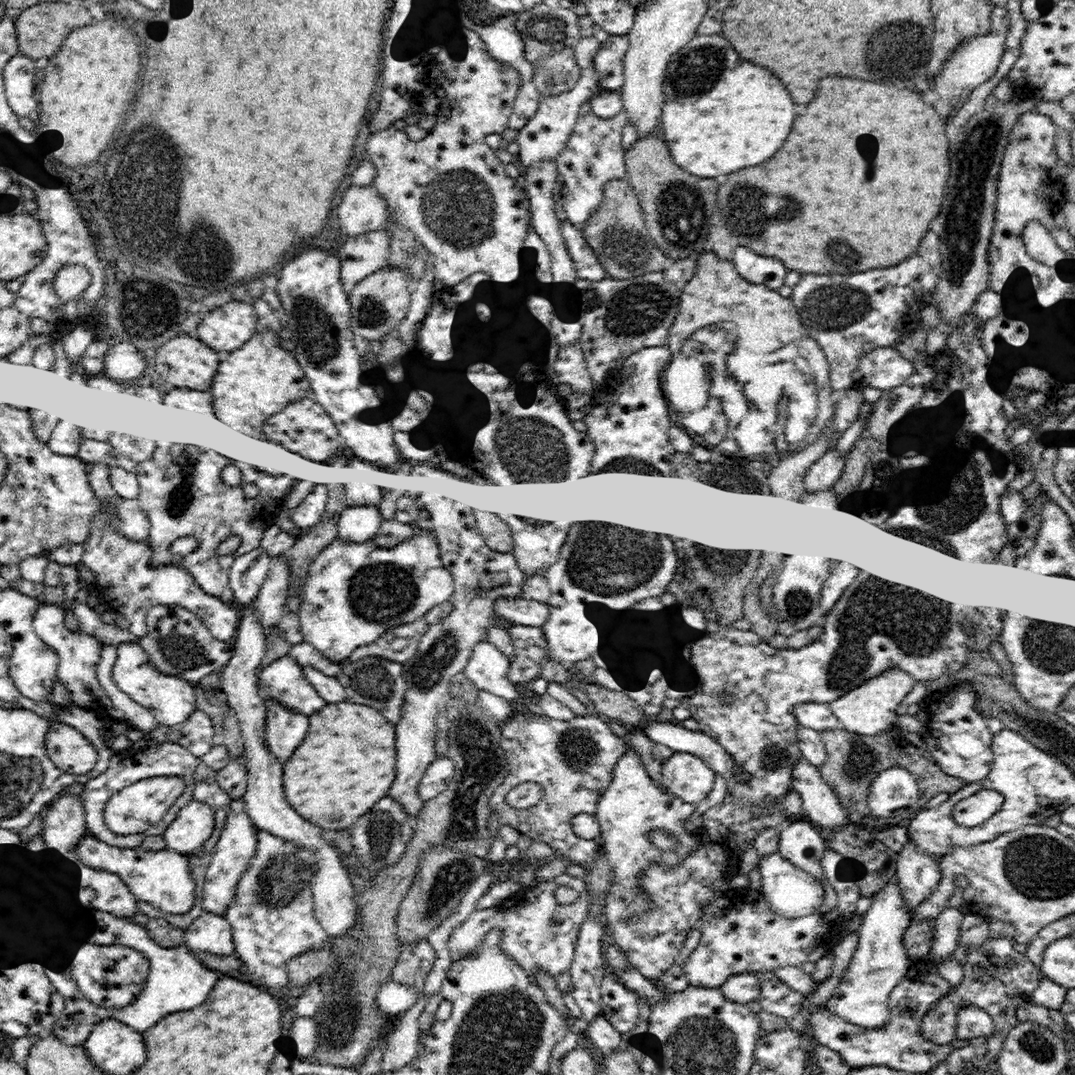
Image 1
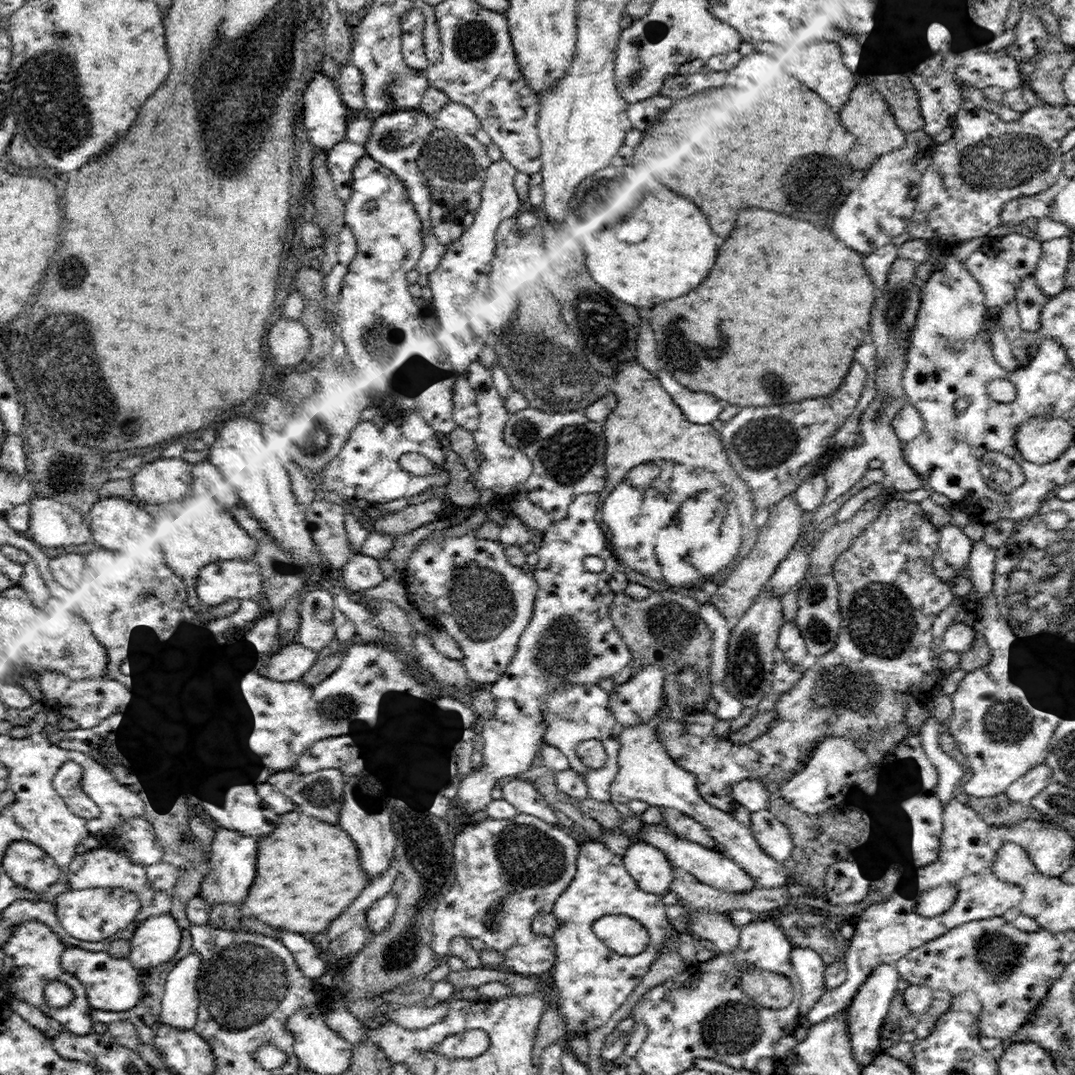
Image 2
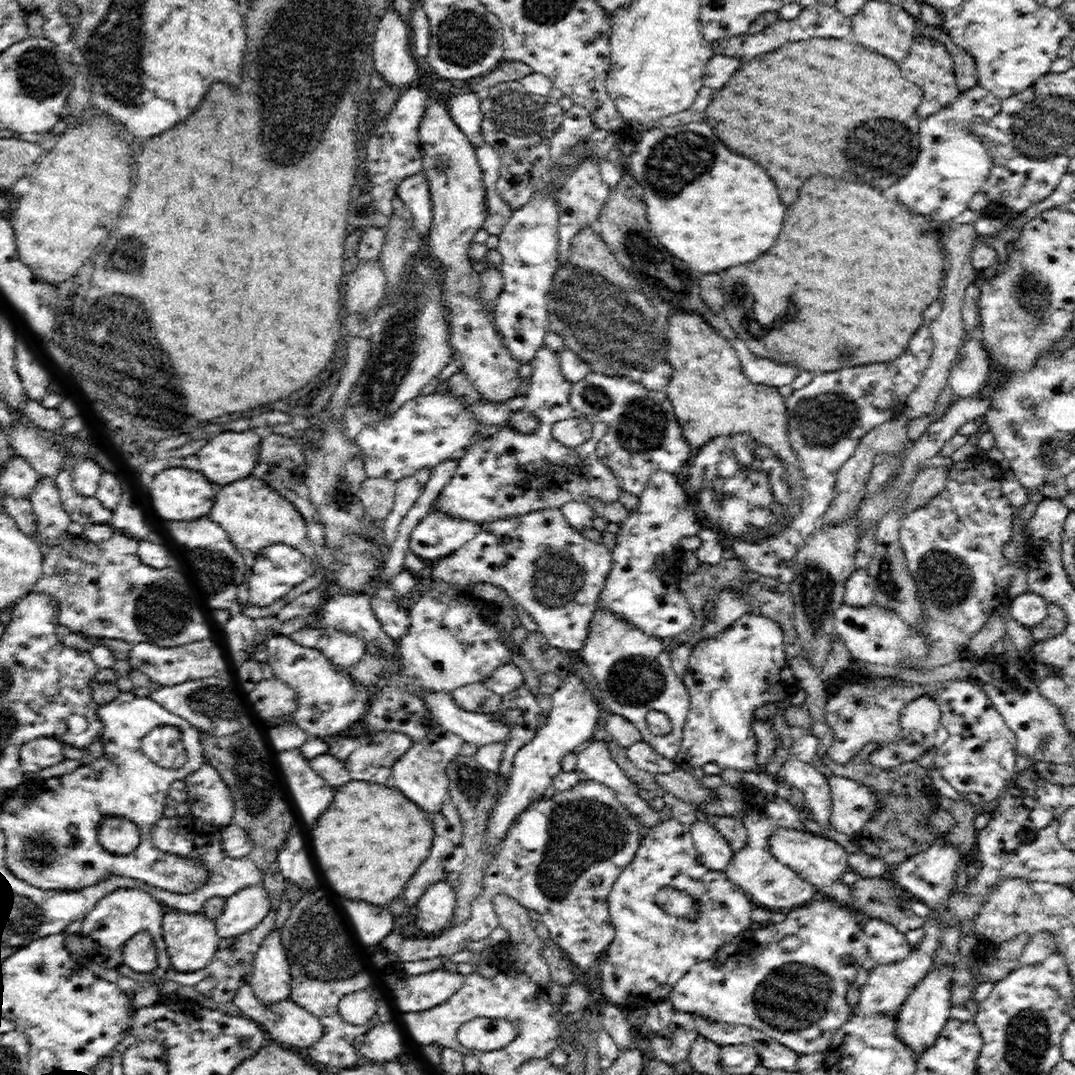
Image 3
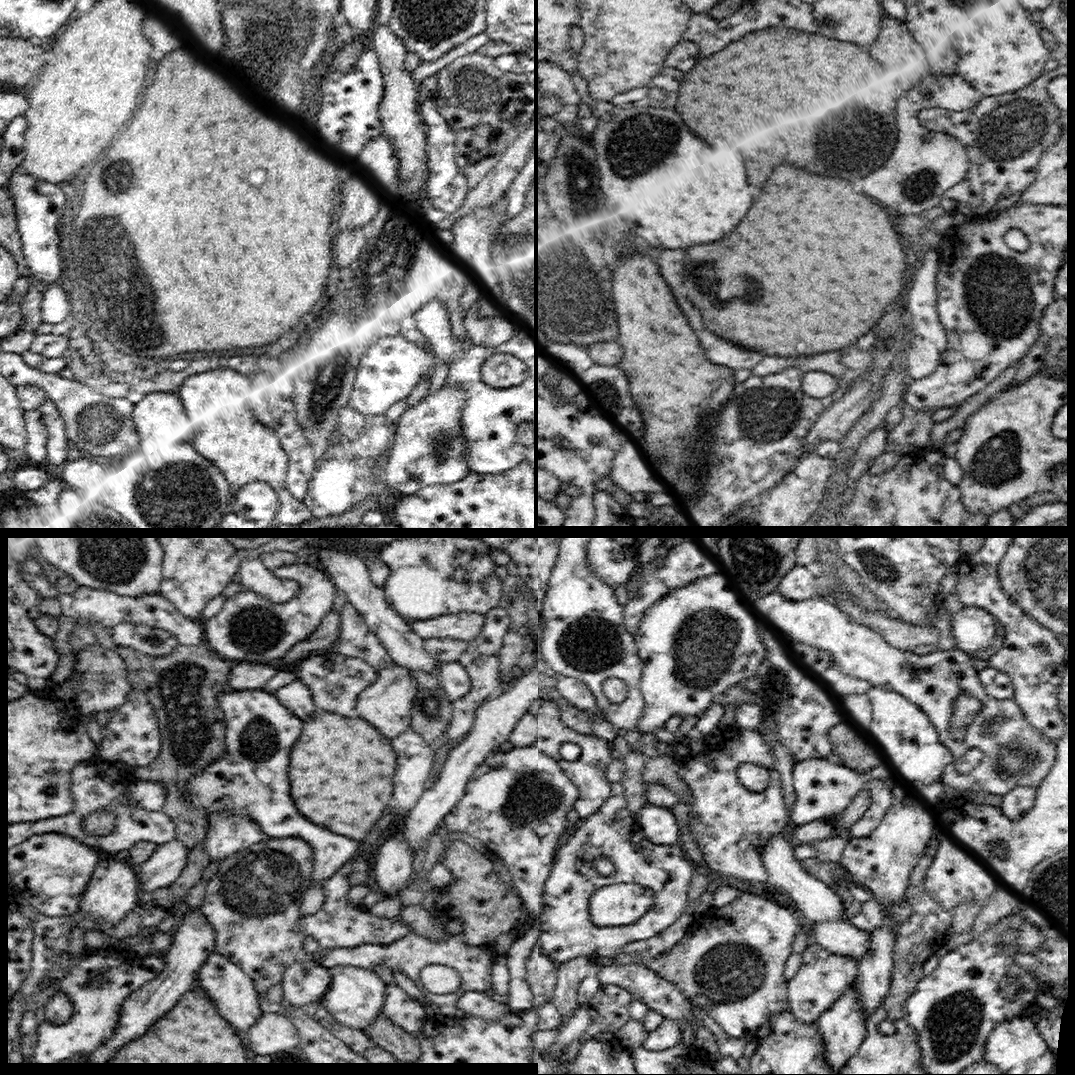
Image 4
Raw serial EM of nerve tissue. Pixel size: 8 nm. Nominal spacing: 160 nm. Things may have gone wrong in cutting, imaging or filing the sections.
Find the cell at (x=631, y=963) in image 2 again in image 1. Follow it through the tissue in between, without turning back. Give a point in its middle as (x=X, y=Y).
(x=635, y=805)

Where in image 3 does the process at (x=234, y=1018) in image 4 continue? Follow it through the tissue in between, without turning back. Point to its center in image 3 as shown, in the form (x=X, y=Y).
(x=286, y=1021)

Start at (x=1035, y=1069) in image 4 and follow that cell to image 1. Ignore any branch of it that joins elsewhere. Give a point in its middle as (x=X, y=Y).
(x=1074, y=961)

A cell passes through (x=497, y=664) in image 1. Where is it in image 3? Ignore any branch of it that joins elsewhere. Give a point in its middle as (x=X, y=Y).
(x=479, y=729)

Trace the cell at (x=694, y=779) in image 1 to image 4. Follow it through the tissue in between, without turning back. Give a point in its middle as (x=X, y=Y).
(x=659, y=825)

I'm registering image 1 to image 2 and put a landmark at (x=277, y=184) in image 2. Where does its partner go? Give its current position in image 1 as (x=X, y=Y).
(x=367, y=39)

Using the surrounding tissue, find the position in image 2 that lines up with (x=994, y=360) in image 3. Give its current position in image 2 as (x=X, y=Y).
(x=927, y=397)

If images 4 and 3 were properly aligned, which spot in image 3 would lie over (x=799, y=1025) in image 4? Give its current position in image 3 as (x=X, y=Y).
(x=872, y=1043)

